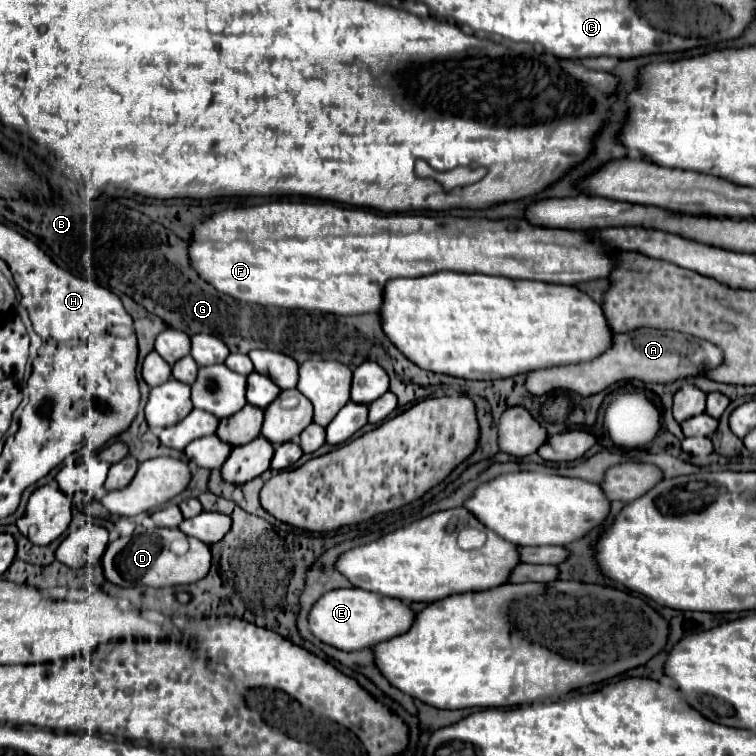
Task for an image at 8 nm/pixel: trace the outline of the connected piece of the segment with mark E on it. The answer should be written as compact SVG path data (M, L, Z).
M360 588L348 590L334 590L328 592L314 604L314 612L310 612L310 630L326 644L340 648L340 650L362 650L372 648L392 636L404 634L414 624L416 614L412 608L398 600L386 598L382 594L372 594Z

